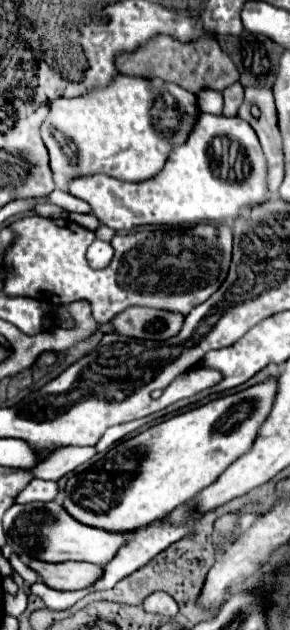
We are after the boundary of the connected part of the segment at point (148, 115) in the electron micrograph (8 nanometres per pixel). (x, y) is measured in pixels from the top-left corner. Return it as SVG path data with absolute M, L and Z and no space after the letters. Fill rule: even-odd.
M122 74L116 76L114 84L90 90L86 96L52 100L40 136L50 156L56 186L66 188L70 178L86 174L108 174L126 182L156 176L168 152L188 138L198 112L196 96L178 84Z

